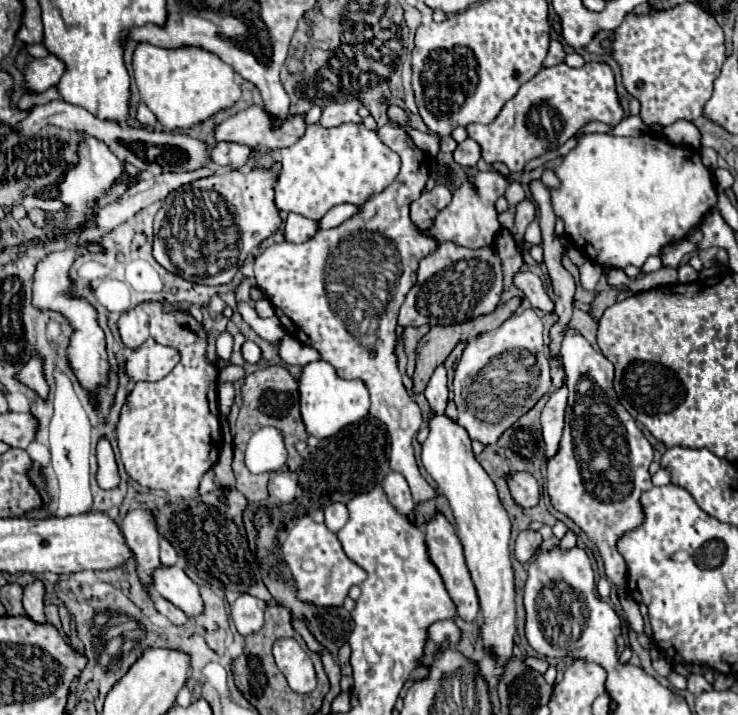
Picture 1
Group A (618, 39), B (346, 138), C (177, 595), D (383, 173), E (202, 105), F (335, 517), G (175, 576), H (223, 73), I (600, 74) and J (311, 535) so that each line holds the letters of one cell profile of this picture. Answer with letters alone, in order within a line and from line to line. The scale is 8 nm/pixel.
A
B D
C G
E H
F
I
J

